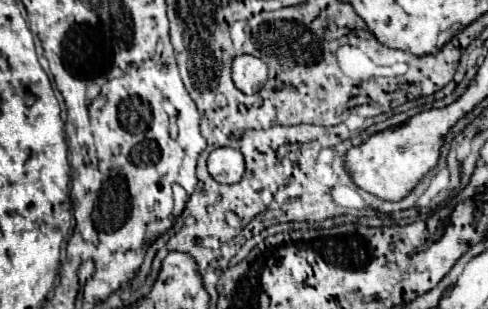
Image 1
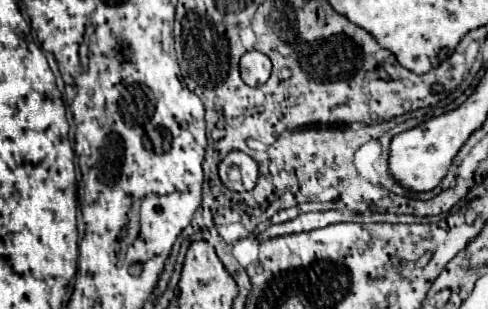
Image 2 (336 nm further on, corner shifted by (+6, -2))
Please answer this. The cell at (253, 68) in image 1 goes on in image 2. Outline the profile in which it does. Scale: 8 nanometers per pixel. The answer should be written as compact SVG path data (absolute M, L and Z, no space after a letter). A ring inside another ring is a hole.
M258 50L246 52L240 60L240 74L248 86L262 86L270 78L270 58Z

